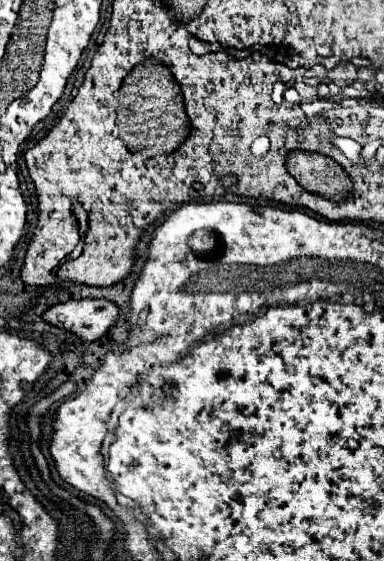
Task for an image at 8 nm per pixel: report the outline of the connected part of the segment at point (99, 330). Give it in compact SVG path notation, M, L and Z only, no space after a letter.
M68 300L64 304L56 304L42 314L42 320L48 324L70 332L82 342L98 340L108 332L108 328L116 322L118 308L108 300Z

